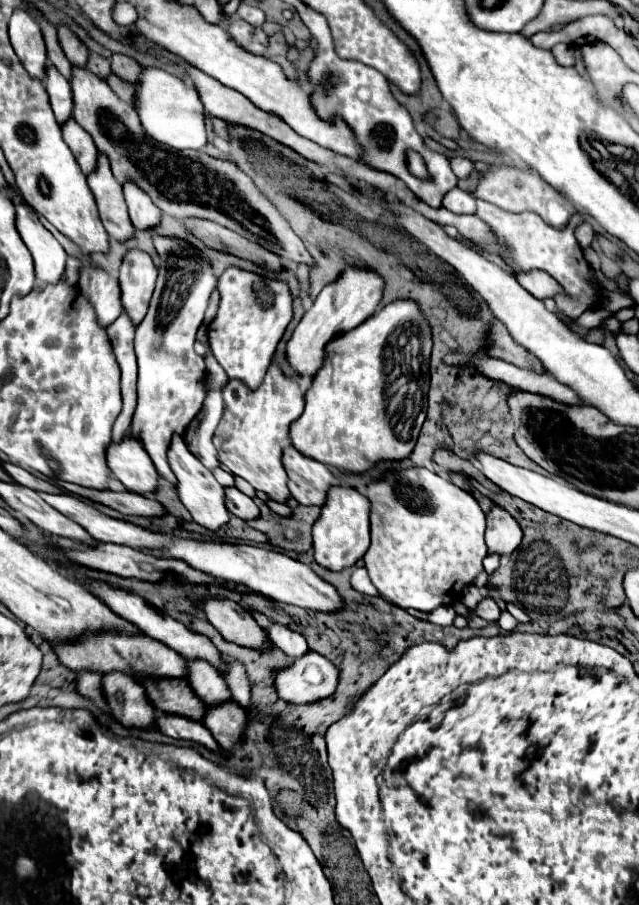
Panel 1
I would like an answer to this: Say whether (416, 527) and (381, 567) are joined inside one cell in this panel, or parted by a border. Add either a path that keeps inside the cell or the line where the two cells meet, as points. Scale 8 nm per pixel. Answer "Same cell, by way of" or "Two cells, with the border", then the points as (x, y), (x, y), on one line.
Same cell, by way of (392, 557)

